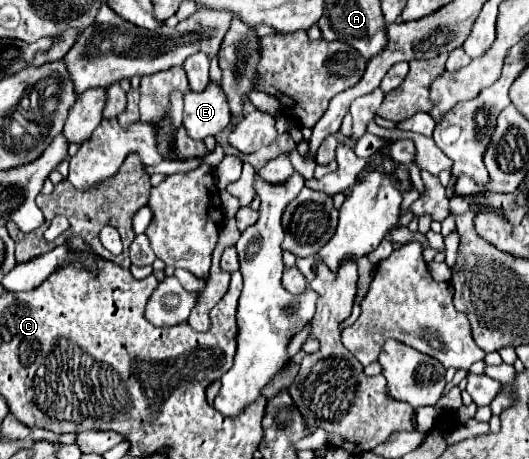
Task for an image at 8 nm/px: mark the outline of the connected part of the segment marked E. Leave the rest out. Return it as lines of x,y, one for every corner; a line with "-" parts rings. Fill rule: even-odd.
209,82
205,92
187,92
183,126
193,140
219,134
231,122
231,110
227,96
217,82

